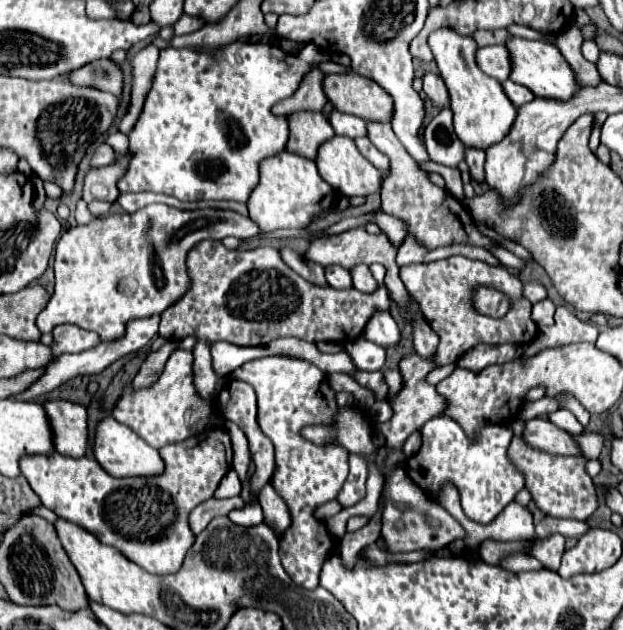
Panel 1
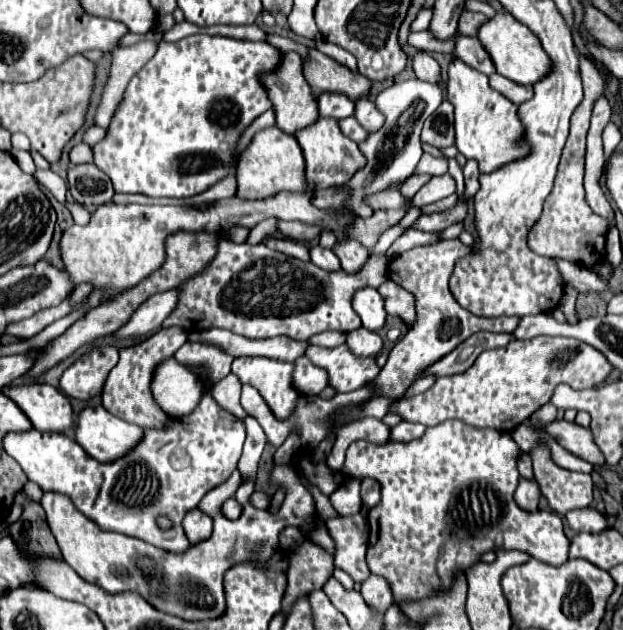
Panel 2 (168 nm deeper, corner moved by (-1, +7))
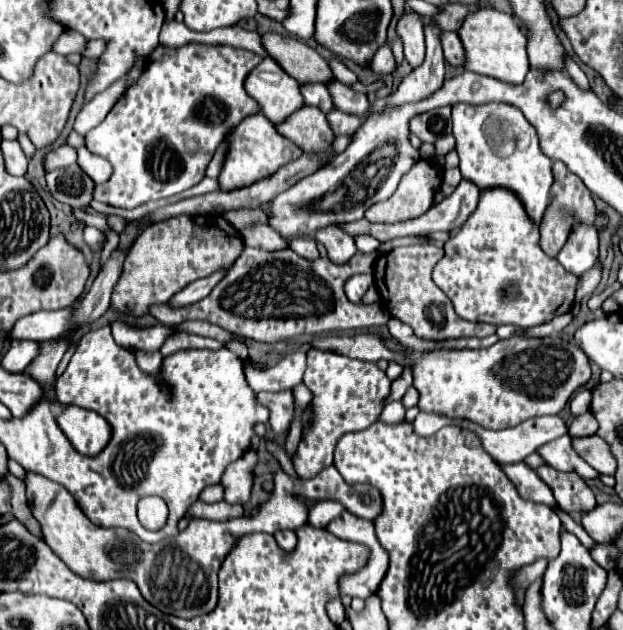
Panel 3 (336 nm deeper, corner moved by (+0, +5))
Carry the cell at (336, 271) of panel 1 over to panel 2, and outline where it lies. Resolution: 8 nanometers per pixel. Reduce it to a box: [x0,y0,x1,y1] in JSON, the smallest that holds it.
[309,246,341,272]

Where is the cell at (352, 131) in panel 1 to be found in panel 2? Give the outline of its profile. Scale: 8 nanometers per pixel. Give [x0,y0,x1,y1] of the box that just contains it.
[317,92,355,120]

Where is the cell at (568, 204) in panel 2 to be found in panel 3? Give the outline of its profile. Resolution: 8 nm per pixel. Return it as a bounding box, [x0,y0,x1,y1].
[540,162,596,258]

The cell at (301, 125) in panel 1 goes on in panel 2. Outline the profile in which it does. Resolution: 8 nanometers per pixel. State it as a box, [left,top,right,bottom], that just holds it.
[263,52,319,134]

